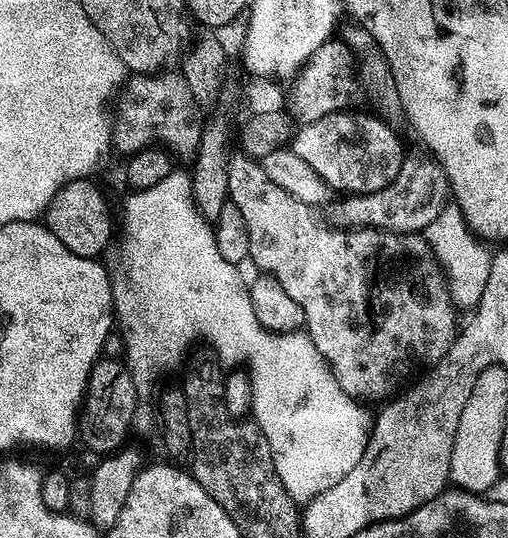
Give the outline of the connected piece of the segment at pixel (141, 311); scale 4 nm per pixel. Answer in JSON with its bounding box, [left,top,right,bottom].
[111,172,370,504]

